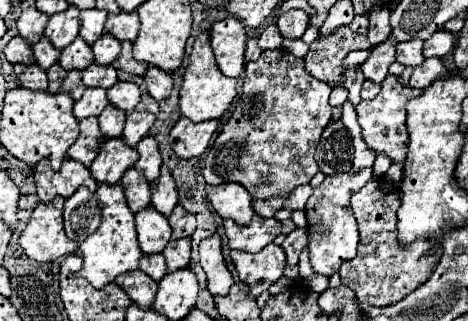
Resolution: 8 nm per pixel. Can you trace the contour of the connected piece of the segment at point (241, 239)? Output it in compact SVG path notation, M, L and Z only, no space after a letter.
M257 214L247 226L239 226L233 220L223 220L223 226L229 238L229 246L233 250L243 250L243 252L259 252L281 234L281 222Z

